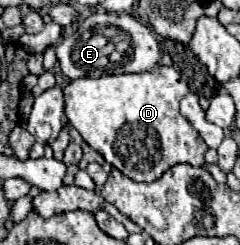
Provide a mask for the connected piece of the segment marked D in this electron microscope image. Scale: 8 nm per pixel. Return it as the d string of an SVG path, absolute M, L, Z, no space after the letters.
M159 65L145 73L107 75L99 79L83 77L69 81L63 93L65 93L65 115L69 123L81 133L81 137L95 151L99 151L105 157L107 163L117 167L123 175L127 175L133 181L151 183L179 163L189 163L193 167L201 167L205 163L203 159L203 155L207 153L205 141L179 113L179 101L189 93L189 83L183 79L177 67Z

